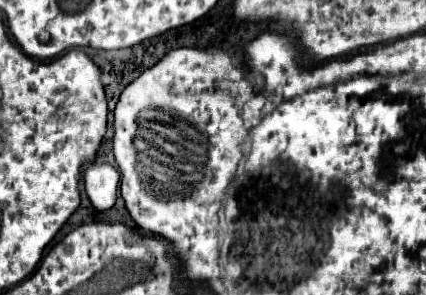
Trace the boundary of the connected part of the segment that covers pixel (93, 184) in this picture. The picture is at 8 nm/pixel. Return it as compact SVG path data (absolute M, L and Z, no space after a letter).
M92 161L84 169L86 195L90 197L92 205L98 211L106 211L114 205L116 191L118 191L118 181L120 181L118 169L108 165L108 163Z

